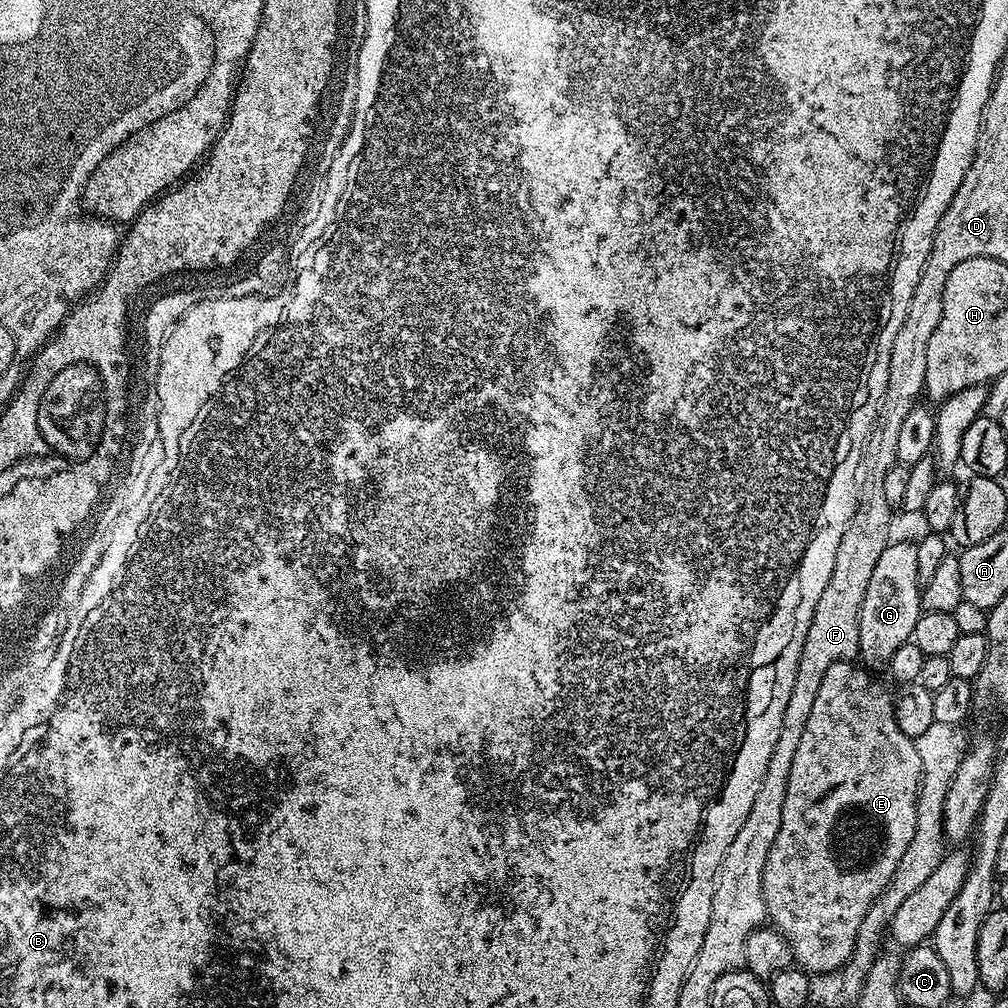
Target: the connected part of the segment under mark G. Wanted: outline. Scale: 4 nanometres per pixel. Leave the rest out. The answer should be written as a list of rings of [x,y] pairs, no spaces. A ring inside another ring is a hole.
[[[891,541],[886,550],[882,550],[877,565],[874,566],[873,576],[866,588],[866,595],[862,602],[862,610],[859,612],[859,659],[861,663],[870,670],[885,669],[890,658],[898,648],[912,637],[914,625],[921,614],[920,607],[920,585],[918,578],[918,552],[913,541],[896,542]]]

